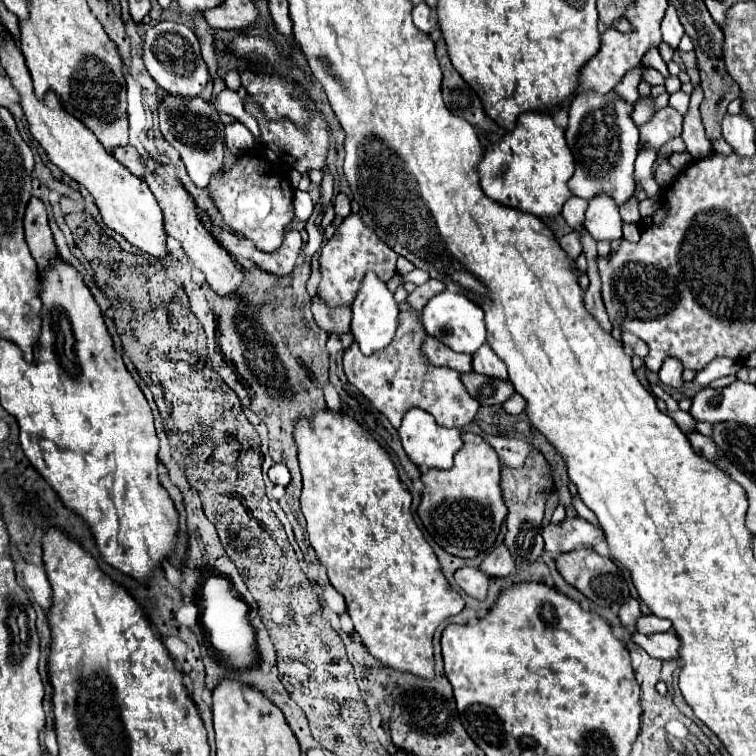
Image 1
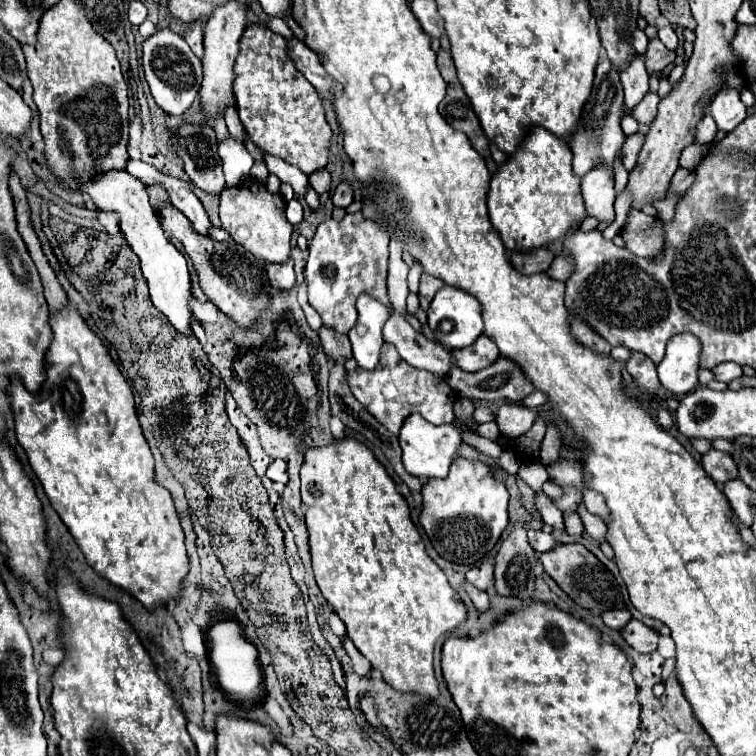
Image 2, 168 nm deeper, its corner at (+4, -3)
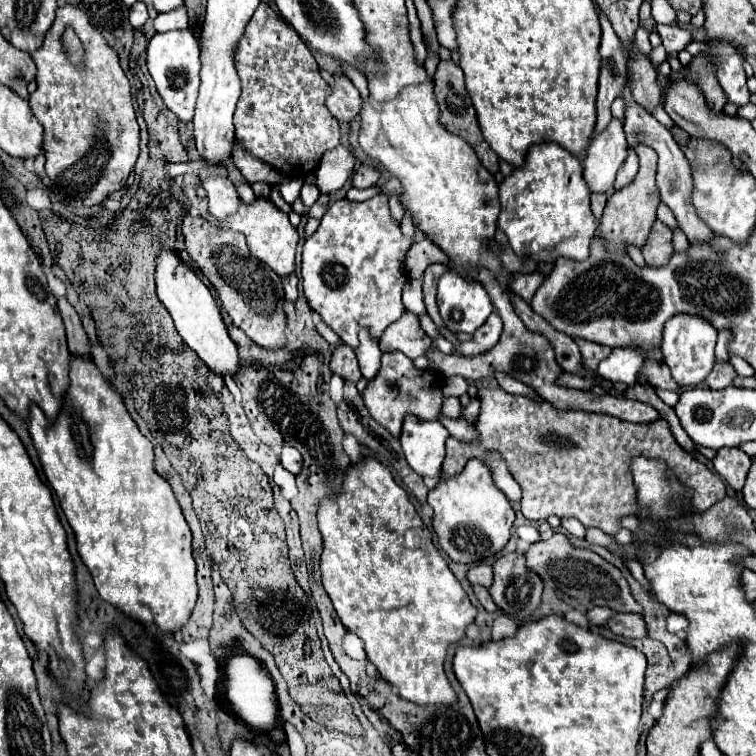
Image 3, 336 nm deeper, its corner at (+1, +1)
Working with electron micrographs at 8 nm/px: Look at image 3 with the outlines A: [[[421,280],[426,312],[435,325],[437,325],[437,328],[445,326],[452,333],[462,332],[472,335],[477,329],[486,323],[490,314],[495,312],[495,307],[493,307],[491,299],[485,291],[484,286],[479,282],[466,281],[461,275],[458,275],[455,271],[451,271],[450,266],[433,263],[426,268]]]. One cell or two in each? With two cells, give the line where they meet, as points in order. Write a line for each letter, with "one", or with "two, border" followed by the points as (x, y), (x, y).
A: two, border (449, 270), (437, 281), (436, 286), (436, 305), (443, 325)

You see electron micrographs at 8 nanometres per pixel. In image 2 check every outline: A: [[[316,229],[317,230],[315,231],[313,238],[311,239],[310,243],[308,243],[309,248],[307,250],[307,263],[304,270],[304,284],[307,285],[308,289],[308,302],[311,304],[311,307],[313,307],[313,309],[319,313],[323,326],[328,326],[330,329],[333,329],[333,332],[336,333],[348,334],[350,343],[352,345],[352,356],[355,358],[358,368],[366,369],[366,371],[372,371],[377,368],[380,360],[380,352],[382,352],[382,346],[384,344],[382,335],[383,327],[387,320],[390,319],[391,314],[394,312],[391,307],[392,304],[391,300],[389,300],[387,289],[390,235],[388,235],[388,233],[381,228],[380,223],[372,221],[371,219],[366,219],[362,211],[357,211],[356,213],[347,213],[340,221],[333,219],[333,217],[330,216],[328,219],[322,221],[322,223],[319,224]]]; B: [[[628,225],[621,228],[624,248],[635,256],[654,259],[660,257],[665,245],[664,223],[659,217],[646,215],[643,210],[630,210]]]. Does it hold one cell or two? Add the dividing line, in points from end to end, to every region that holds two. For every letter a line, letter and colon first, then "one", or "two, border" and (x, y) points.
A: two, border (390, 307), (363, 292), (356, 299), (357, 319), (356, 323), (348, 331), (348, 334)
B: one

